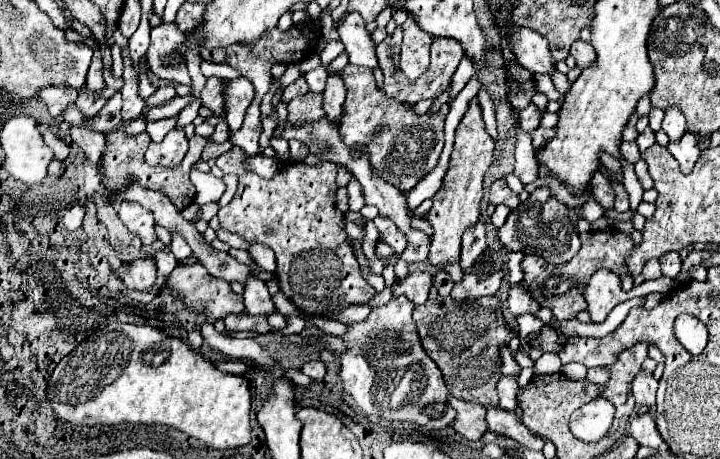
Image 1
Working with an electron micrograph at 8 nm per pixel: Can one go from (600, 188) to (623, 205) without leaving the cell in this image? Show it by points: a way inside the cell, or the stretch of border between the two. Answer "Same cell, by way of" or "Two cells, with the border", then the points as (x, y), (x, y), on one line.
Two cells, with the border (597, 171), (601, 172), (601, 174), (604, 174), (609, 179), (609, 182), (612, 184), (615, 193), (614, 208)

